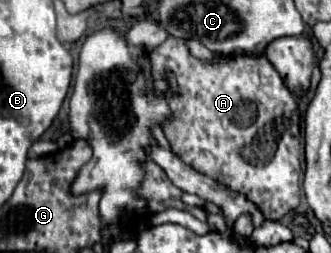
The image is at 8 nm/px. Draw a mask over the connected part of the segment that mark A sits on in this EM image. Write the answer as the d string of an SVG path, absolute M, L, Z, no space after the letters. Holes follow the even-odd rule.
M168 37L162 45L150 51L154 95L162 97L168 93L168 73L176 75L178 93L170 99L170 117L162 123L164 135L170 149L198 173L204 173L232 191L246 195L256 203L266 219L278 221L300 205L300 113L296 95L284 85L278 71L266 57L224 57L214 55L210 61L202 61L188 51L184 39ZM268 147L276 147L268 161Z

